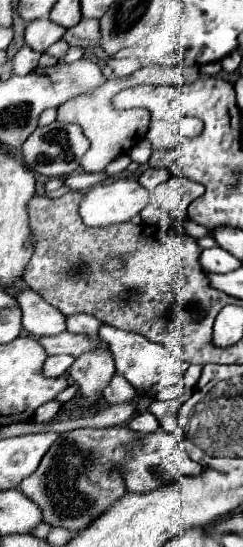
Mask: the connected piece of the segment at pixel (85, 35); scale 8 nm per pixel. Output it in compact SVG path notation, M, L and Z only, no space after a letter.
M82 18L80 24L76 24L74 28L66 30L64 40L70 46L80 46L80 48L96 48L100 42L100 22L98 20L86 20Z

